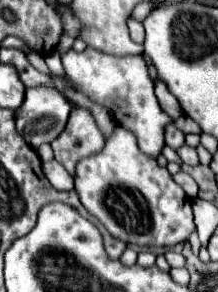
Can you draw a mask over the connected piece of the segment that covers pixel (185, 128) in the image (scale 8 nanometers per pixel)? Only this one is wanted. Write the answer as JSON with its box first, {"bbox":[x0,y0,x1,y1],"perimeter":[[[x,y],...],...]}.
{"bbox":[174,116,202,135],"perimeter":[[[181,116],[174,122],[176,127],[184,134],[193,133],[200,135],[202,133],[201,128],[190,117]]]}

